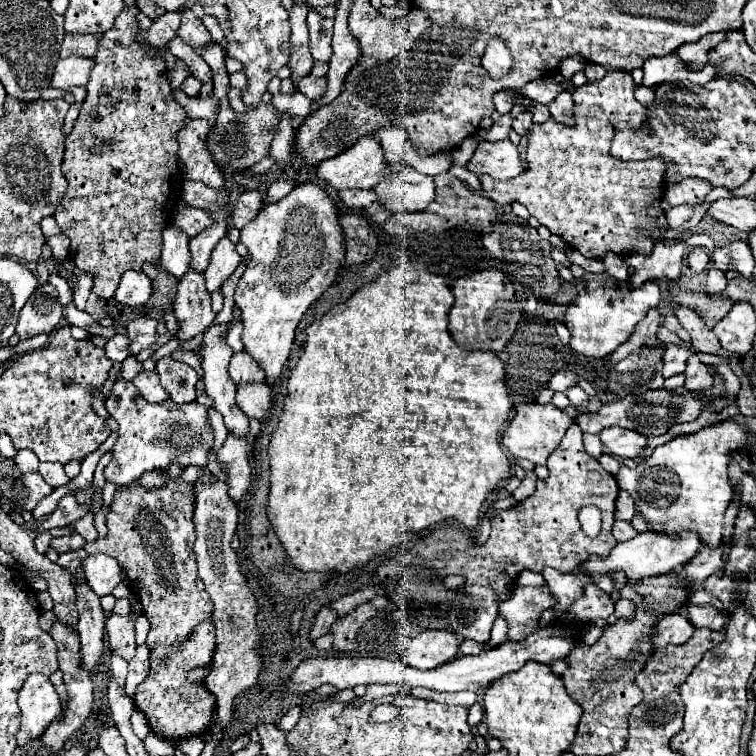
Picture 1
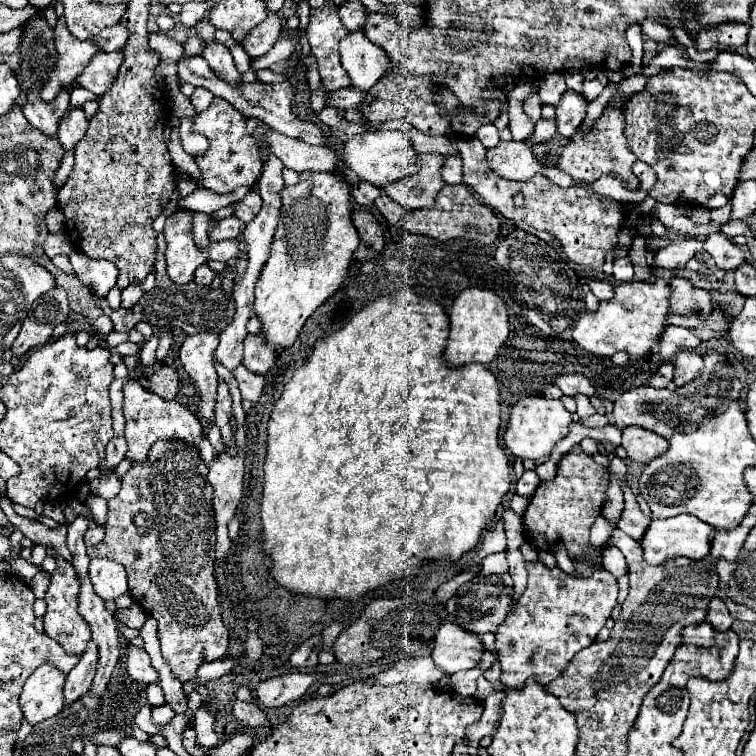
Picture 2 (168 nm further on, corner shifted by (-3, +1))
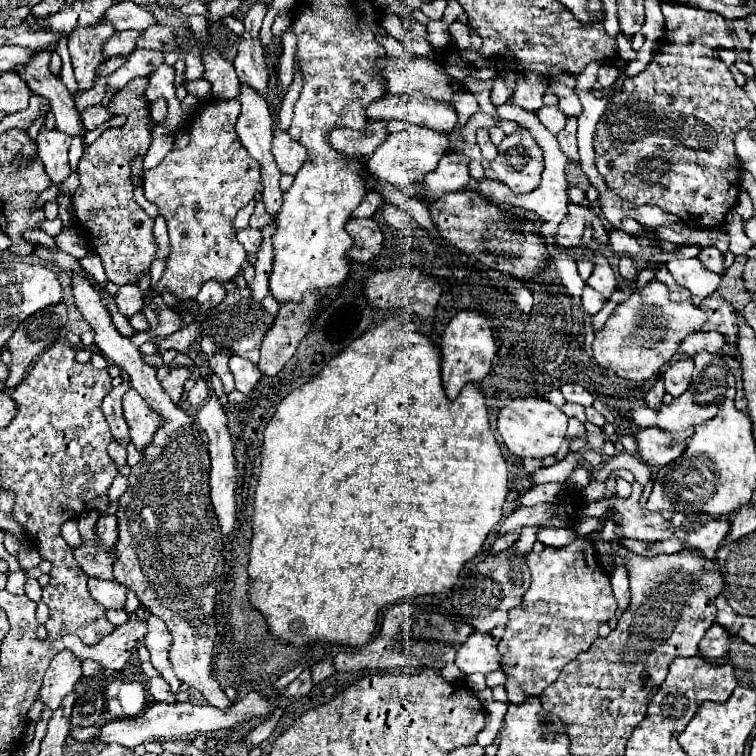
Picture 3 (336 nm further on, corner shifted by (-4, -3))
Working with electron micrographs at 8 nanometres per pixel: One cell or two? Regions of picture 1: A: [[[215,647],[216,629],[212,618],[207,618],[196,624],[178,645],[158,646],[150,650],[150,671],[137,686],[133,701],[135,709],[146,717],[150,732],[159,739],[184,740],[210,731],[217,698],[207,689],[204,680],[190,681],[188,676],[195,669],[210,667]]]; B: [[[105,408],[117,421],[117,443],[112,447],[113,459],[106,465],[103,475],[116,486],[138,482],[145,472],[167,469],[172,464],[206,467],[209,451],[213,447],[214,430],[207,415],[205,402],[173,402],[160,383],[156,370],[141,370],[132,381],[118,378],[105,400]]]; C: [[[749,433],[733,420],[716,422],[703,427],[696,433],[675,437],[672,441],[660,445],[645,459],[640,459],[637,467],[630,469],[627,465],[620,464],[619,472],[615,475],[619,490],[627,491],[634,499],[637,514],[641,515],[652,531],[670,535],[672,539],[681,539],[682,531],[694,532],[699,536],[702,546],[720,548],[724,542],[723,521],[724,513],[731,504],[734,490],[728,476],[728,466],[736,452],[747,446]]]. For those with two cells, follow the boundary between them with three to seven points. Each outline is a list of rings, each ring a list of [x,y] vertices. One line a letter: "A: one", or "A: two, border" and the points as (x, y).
A: one
B: two, border (132, 381), (136, 389), (151, 402), (160, 402), (170, 398)
C: one

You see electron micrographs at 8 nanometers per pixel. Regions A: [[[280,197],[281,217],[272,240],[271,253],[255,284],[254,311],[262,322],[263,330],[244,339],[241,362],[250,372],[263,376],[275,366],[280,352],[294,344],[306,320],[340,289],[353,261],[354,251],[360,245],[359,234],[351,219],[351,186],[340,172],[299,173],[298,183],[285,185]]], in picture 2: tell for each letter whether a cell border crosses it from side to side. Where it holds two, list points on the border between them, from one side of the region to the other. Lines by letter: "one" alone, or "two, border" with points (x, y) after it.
A: two, border (262, 330), (265, 341), (279, 352)

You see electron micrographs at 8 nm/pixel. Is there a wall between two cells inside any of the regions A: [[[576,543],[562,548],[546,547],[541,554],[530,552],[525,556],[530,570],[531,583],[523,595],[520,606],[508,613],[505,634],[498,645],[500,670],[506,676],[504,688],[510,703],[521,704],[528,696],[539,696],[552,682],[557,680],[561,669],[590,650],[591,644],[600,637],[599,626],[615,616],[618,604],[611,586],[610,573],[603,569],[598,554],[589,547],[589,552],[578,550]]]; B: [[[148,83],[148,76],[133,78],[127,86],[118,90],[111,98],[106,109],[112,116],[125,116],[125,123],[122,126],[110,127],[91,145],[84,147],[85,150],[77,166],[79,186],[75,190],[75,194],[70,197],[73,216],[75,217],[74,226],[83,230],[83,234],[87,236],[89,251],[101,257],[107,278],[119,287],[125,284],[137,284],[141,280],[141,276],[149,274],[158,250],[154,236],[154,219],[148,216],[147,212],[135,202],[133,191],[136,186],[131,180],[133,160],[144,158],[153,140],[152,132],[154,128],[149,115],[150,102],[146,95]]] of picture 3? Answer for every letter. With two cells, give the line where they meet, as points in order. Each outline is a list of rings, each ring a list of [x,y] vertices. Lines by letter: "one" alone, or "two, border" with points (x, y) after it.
A: one
B: one

